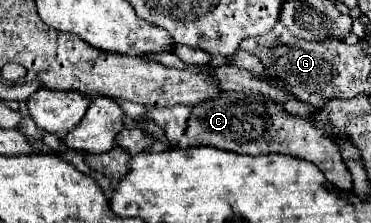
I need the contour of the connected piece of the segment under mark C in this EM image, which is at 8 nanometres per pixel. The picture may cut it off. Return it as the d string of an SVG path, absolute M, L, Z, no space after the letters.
M220 92L216 98L200 102L200 106L192 106L190 118L186 122L186 138L190 146L204 144L236 154L290 154L304 158L308 162L314 162L334 186L348 192L352 190L352 178L338 146L312 122L286 112L278 102L272 102L270 96L260 98L260 94Z

